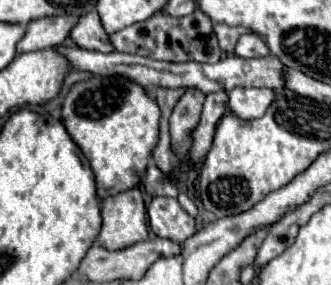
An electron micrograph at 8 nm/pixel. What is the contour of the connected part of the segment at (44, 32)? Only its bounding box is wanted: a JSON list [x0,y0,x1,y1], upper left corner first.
[16,16,78,52]

